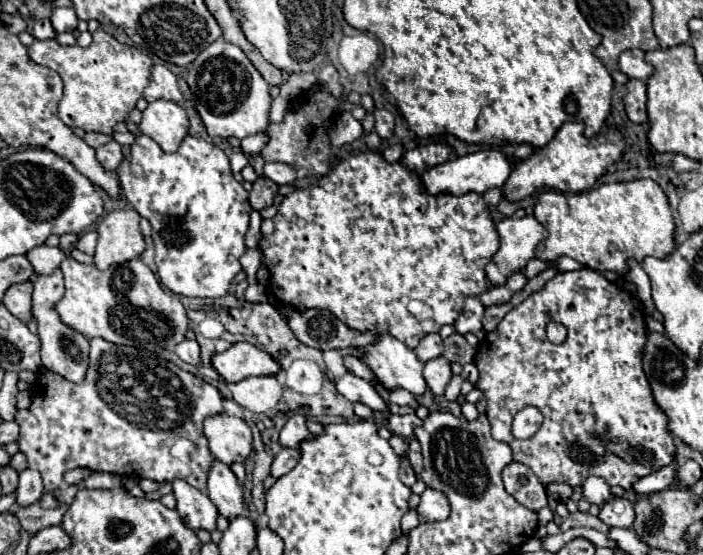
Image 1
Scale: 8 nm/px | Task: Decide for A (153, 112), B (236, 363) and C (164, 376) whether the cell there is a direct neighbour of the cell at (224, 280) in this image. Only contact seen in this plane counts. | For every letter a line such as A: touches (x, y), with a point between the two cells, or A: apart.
A: touches (160, 146)
B: apart
C: apart

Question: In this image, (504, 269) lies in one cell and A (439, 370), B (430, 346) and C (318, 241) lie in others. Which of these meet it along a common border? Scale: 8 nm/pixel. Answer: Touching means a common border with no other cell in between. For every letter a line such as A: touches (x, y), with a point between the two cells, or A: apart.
A: apart
B: apart
C: touches (493, 255)

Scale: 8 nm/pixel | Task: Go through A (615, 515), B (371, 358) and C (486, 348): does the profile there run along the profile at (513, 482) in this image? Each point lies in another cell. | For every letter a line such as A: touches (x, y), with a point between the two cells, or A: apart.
A: apart
B: apart
C: touches (532, 471)

